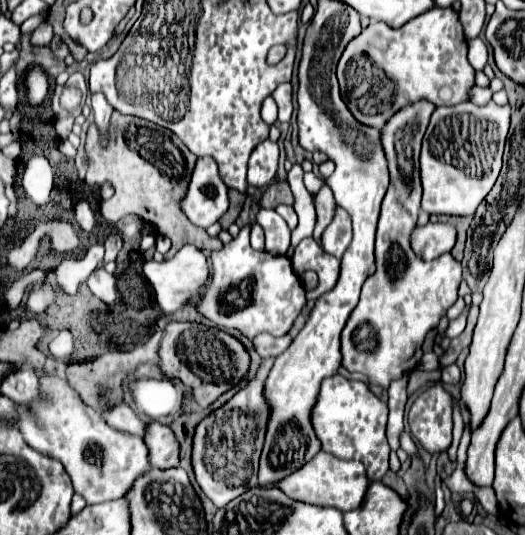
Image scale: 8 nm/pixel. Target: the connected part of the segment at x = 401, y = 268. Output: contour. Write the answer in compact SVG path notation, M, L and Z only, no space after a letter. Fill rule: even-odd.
M417 102L399 110L399 114L383 126L383 148L389 160L391 184L385 194L377 226L377 270L365 280L361 300L341 332L345 370L365 374L369 384L385 390L393 380L399 380L419 366L423 356L421 346L427 334L439 326L447 308L455 304L461 284L461 262L457 262L449 252L443 254L443 258L423 260L411 250L411 234L417 228L423 194L419 178L419 150L433 110L433 104Z

